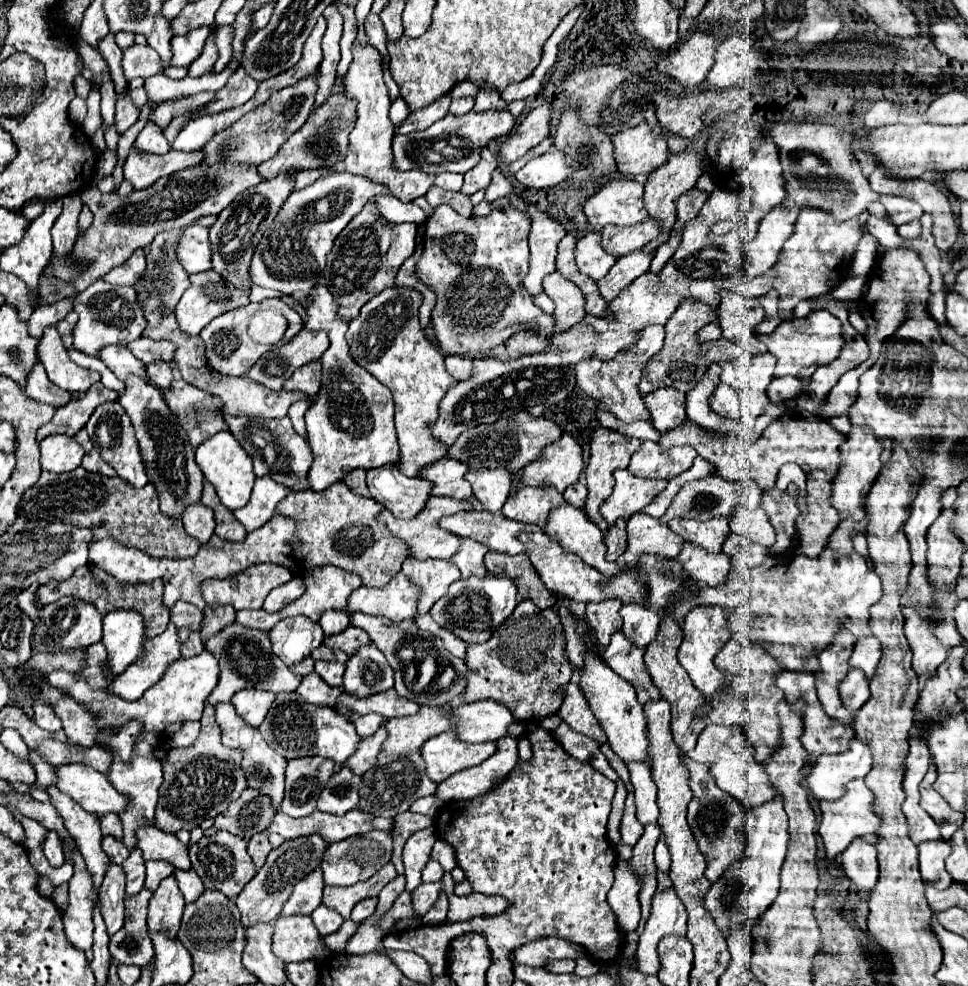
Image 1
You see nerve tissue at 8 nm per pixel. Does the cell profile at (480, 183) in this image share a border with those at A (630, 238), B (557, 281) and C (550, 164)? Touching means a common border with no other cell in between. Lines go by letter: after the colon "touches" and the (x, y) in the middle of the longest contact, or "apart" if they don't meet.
A: apart
B: apart
C: apart

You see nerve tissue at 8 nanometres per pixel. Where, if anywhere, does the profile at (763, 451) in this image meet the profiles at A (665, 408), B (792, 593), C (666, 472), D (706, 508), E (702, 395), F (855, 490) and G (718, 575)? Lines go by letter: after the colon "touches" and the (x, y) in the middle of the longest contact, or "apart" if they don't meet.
A: touches (675, 427)
B: touches (810, 557)
C: touches (677, 445)
D: touches (740, 479)
E: touches (697, 423)
F: touches (832, 482)
G: apart

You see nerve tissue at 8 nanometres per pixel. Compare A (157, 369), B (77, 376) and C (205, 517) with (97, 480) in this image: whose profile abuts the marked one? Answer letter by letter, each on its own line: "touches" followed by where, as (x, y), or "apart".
A: apart
B: apart
C: touches (187, 531)

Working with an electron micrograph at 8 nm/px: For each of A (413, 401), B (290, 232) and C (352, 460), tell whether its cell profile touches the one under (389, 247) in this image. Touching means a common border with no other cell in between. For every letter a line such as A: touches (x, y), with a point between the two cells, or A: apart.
A: touches (368, 301)
B: touches (340, 232)
C: touches (336, 304)

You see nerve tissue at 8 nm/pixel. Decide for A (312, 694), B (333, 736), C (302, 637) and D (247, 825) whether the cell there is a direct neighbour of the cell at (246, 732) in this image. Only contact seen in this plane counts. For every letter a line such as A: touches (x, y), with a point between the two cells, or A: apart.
A: apart
B: touches (269, 745)
C: apart
D: touches (264, 795)

